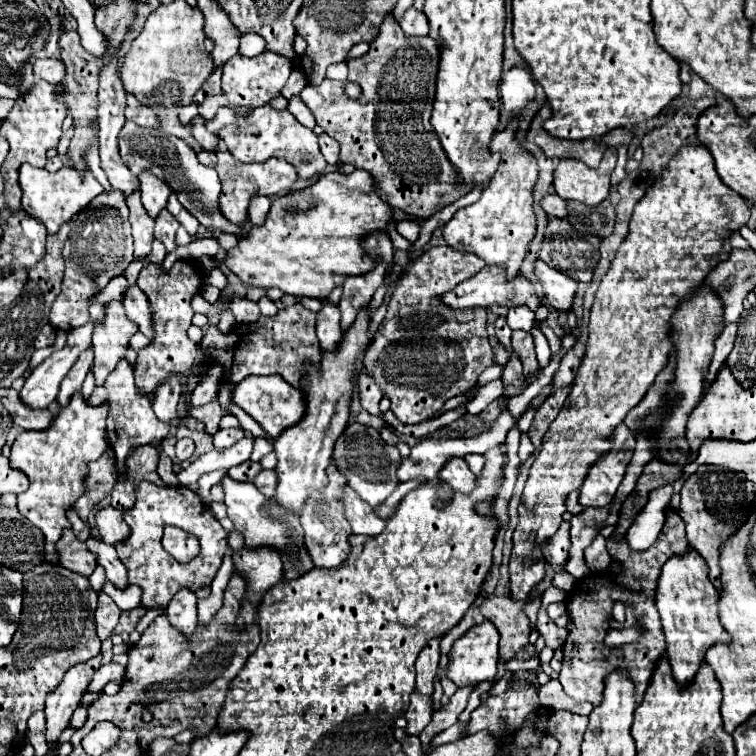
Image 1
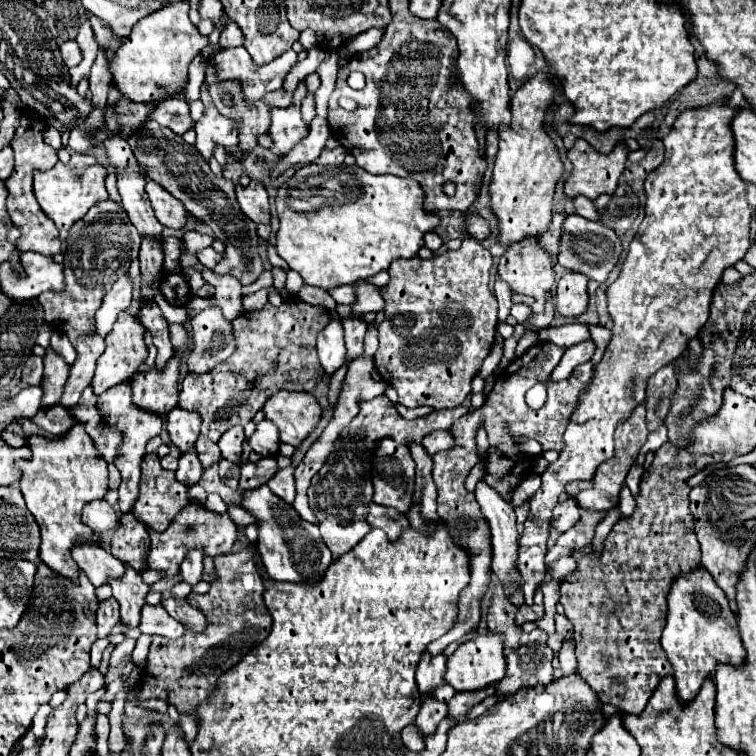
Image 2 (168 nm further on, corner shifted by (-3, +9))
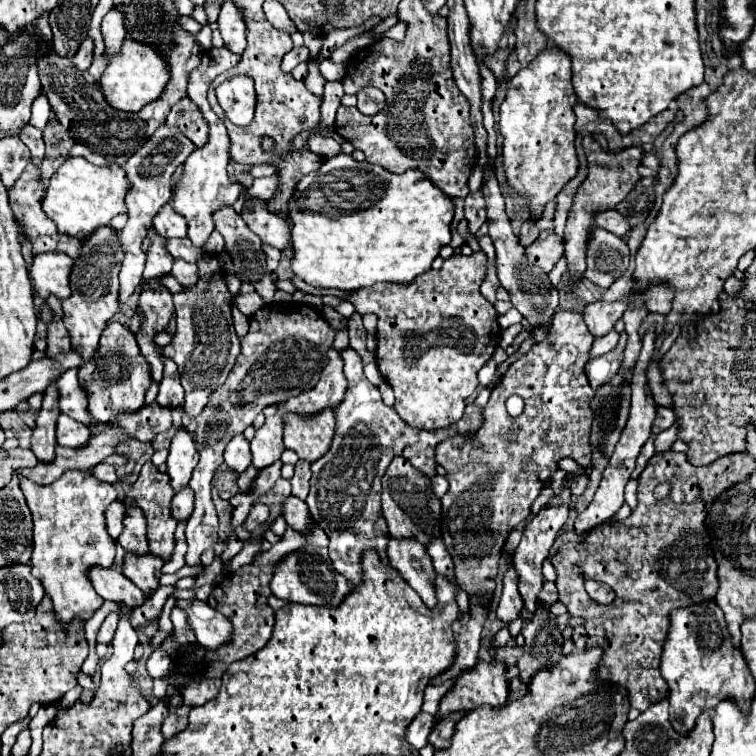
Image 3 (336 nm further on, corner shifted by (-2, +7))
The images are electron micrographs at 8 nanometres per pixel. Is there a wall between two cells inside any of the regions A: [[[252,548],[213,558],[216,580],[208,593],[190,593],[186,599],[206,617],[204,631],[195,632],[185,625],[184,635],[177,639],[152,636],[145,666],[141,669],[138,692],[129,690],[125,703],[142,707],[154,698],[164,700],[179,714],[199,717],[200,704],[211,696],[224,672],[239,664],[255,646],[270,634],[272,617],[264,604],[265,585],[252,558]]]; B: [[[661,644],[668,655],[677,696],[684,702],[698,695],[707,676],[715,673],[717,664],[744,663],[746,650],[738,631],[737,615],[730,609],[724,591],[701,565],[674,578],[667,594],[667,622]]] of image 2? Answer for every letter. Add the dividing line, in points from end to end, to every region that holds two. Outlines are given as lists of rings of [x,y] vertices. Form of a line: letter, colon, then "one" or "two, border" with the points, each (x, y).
A: one
B: one

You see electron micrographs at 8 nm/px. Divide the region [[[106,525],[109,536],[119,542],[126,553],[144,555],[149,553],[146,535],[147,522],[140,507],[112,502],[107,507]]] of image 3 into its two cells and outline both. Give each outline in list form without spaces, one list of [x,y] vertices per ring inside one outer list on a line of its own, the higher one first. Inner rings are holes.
[[[115,501],[107,507],[106,514],[104,514],[104,517],[106,517],[108,534],[113,540],[119,539],[119,535],[123,533],[126,507],[124,502]]]
[[[128,505],[124,515],[124,530],[116,541],[126,553],[144,555],[149,553],[146,535],[147,522],[140,507]]]

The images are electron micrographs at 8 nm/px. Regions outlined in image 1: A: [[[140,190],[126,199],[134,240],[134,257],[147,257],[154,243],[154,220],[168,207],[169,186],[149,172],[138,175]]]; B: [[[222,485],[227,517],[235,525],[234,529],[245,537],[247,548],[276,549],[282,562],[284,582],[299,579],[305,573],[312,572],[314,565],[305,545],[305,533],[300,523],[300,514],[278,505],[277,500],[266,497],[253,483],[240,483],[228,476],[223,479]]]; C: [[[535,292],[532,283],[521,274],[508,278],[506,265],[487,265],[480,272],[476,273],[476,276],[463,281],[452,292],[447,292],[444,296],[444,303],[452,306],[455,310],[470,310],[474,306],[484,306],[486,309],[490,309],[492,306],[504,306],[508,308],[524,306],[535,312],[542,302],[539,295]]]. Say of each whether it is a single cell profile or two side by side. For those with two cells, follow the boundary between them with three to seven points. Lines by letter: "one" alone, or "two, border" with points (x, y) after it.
A: two, border (139, 191), (139, 199), (144, 210), (154, 219)
B: one
C: one

